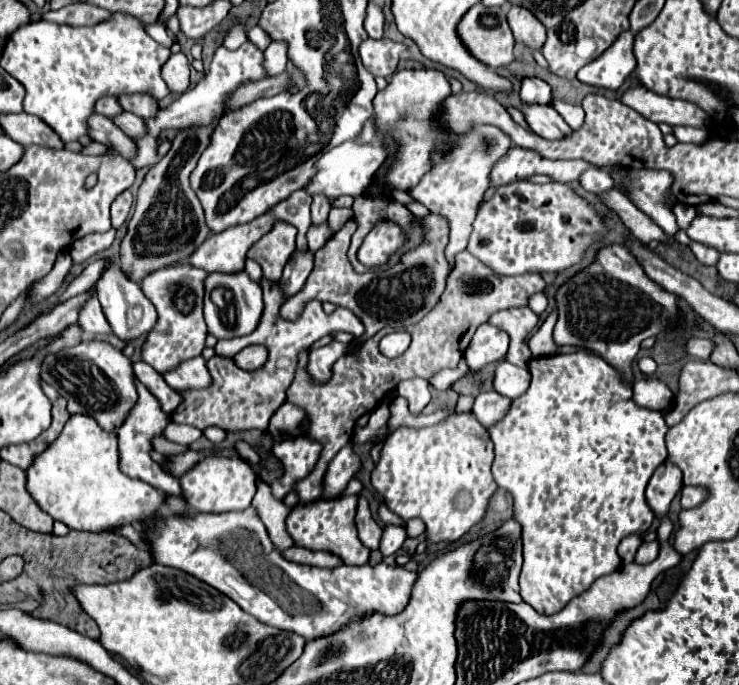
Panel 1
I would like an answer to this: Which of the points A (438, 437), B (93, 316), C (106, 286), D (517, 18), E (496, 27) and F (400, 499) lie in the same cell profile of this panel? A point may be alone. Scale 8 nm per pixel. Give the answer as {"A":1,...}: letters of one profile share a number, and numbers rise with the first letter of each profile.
{"A":1,"B":2,"C":3,"D":4,"E":5,"F":1}

